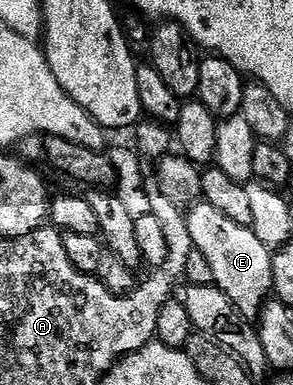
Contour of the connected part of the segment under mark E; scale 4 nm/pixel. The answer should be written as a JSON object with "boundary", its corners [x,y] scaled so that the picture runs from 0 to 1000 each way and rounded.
{"boundary":[[[679,525],[635,551],[642,608],[655,608],[666,657],[703,673],[717,694],[713,725],[846,829],[877,834],[894,797],[925,777],[935,753],[935,670],[925,647],[874,618],[863,592],[836,592],[792,566],[765,566],[737,535]]]}

